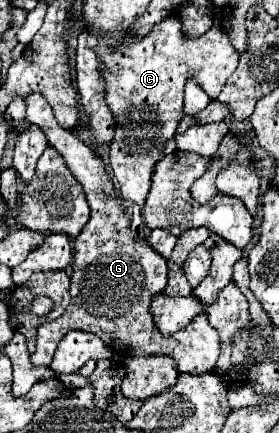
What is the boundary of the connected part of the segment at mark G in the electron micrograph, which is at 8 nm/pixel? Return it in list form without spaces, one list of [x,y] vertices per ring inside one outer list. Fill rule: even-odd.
[[[30,93],[26,97],[28,115],[26,121],[38,125],[46,131],[48,143],[56,147],[56,151],[64,157],[66,165],[72,169],[76,179],[82,183],[86,199],[90,203],[90,221],[82,229],[82,233],[74,239],[74,261],[72,261],[72,285],[70,295],[72,301],[66,311],[48,323],[38,327],[36,351],[30,355],[34,365],[50,365],[52,355],[58,347],[58,341],[72,329],[90,331],[98,335],[112,351],[122,351],[128,355],[170,355],[180,373],[200,375],[214,369],[216,359],[220,355],[218,333],[208,325],[204,313],[196,315],[180,333],[174,337],[164,337],[156,325],[152,323],[150,303],[152,297],[164,291],[168,269],[166,259],[154,253],[146,241],[146,237],[136,243],[132,239],[130,220],[126,209],[118,201],[114,187],[106,175],[104,163],[92,153],[88,145],[84,145],[74,129],[64,129],[54,119],[52,107],[38,93]]]

